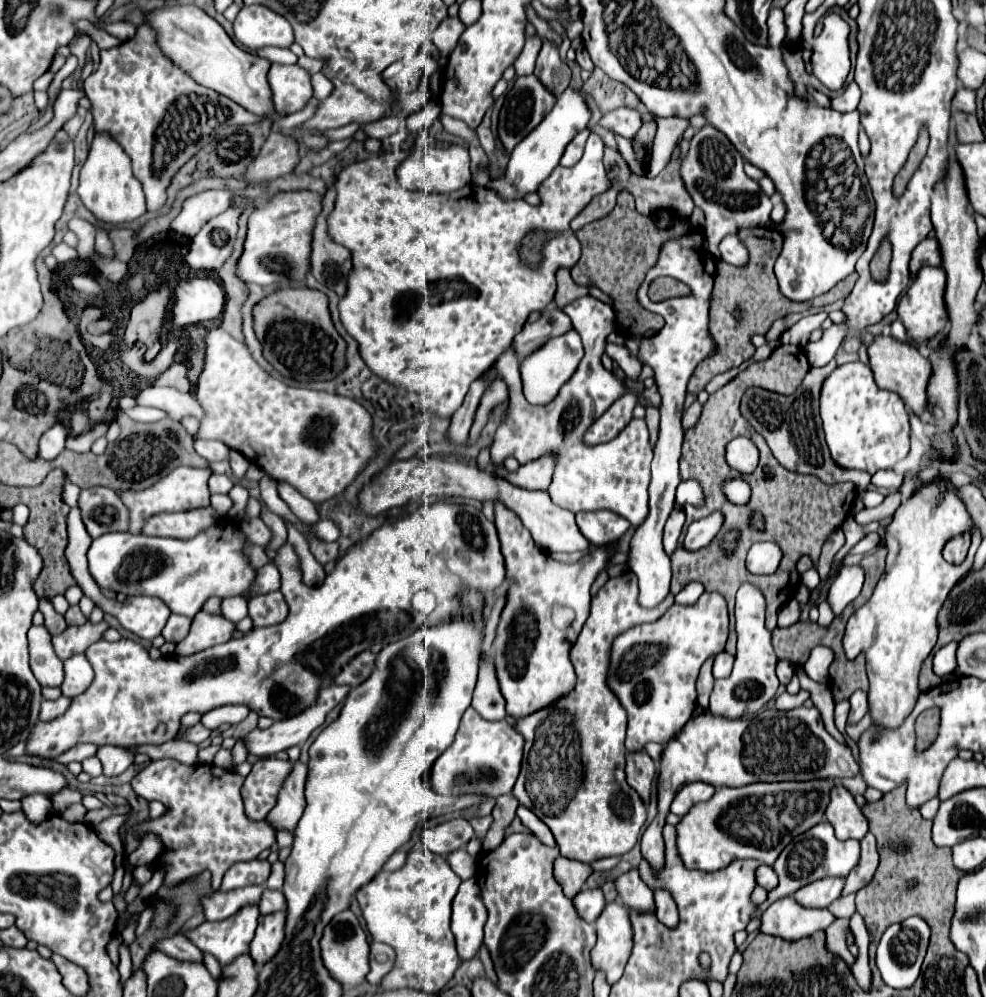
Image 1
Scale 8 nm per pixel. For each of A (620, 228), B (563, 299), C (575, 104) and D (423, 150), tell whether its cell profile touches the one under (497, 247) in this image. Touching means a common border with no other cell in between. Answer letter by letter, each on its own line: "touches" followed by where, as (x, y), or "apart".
A: touches (581, 248)
B: touches (556, 279)
C: touches (501, 196)
D: touches (397, 180)

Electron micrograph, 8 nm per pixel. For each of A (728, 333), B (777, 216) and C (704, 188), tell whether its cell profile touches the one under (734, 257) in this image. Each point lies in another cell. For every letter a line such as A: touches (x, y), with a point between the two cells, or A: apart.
A: touches (746, 250)
B: apart
C: touches (723, 238)

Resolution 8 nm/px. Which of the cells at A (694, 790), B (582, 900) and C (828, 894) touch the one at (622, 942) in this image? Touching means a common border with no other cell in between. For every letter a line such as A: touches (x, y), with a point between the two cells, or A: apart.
A: apart
B: touches (600, 911)
C: apart

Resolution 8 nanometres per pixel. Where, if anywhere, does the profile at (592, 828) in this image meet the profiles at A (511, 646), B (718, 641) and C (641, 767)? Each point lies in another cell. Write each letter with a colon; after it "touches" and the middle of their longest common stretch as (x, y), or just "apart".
A: touches (572, 666)
B: touches (608, 669)
C: touches (629, 784)

